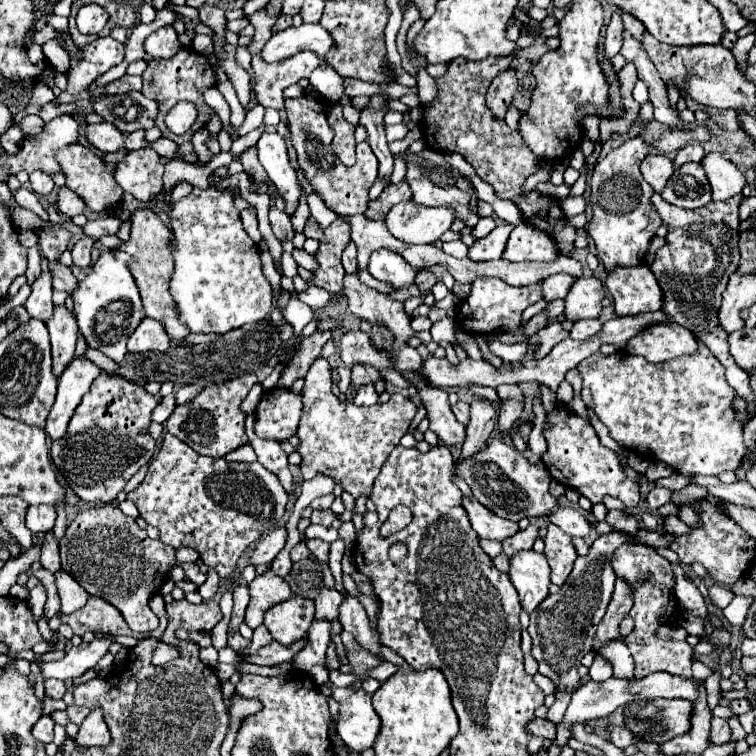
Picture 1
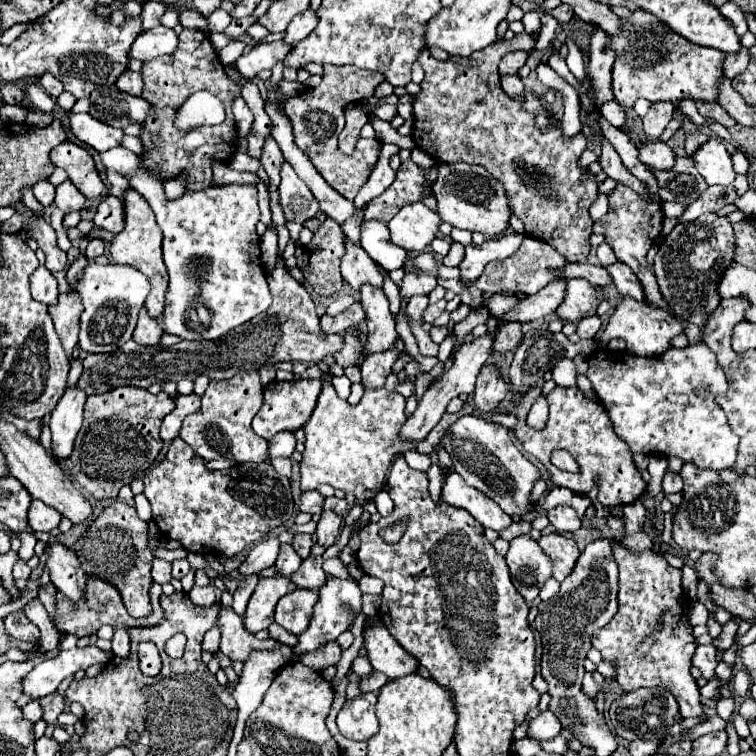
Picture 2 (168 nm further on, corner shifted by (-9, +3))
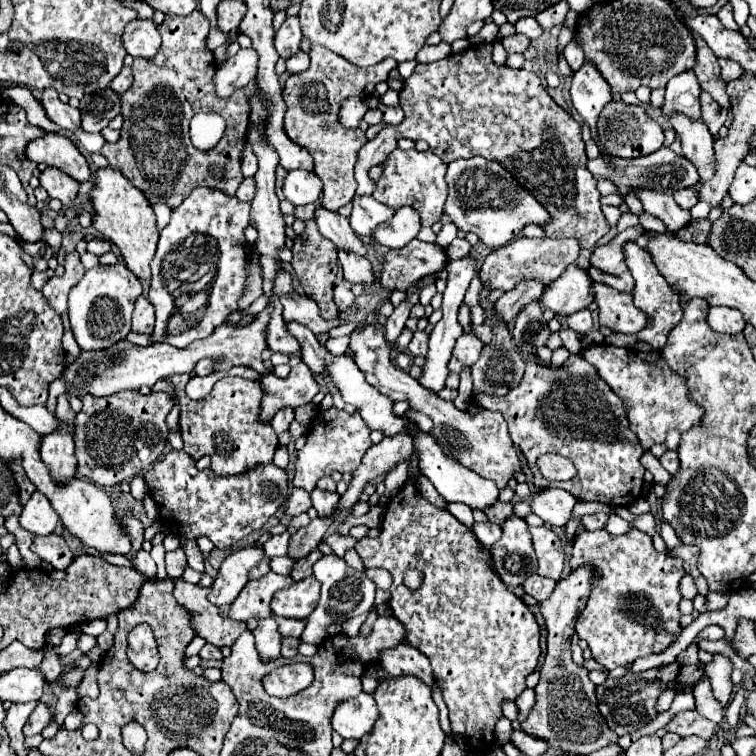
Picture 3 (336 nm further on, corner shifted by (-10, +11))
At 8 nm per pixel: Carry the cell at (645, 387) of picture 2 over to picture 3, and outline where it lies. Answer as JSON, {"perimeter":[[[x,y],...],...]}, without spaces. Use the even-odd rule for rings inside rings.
{"perimeter":[[[590,345],[582,351],[582,357],[588,363],[596,365],[598,375],[624,401],[630,419],[630,429],[638,435],[644,451],[650,449],[654,443],[664,443],[668,429],[678,429],[680,433],[684,433],[700,421],[704,409],[688,399],[684,379],[676,375],[664,359],[660,359],[660,365],[652,367],[640,359],[638,351],[614,345]]]}

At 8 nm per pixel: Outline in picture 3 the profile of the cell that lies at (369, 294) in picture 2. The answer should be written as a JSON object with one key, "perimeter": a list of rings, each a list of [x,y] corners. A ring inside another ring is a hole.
{"perimeter":[[[338,249],[338,261],[344,271],[344,279],[350,283],[360,283],[364,287],[374,285],[374,273],[370,261],[356,253],[348,253],[346,249]]]}

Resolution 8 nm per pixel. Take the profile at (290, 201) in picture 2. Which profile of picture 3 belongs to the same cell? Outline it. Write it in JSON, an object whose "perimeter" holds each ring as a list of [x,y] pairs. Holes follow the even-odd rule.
{"perimeter":[[[290,171],[284,181],[284,197],[292,205],[308,205],[314,203],[322,195],[322,181],[316,175],[308,175],[308,171]]]}

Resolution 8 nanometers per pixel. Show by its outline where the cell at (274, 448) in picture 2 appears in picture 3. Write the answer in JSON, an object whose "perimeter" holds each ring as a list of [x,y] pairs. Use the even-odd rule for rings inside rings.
{"perimeter":[[[278,409],[276,415],[272,417],[270,425],[276,431],[276,435],[280,435],[280,433],[288,431],[288,425],[292,423],[292,419],[294,419],[294,411],[292,409]]]}

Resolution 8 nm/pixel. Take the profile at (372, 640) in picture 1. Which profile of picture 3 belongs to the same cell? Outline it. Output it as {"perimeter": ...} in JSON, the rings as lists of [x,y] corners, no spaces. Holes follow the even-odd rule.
{"perimeter":[[[402,643],[396,649],[390,649],[382,655],[380,665],[388,671],[388,675],[398,677],[398,675],[414,675],[420,681],[424,681],[428,687],[434,687],[434,677],[432,677],[432,667],[430,661],[412,645]]]}

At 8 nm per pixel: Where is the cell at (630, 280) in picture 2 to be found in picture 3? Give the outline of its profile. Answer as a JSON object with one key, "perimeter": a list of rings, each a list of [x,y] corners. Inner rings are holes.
{"perimeter":[[[640,225],[630,227],[622,233],[618,233],[608,245],[600,245],[592,249],[590,255],[590,267],[600,269],[600,273],[612,273],[612,275],[620,275],[626,271],[626,263],[624,263],[624,253],[622,247],[626,241],[636,239],[640,233],[644,233],[644,229]]]}

